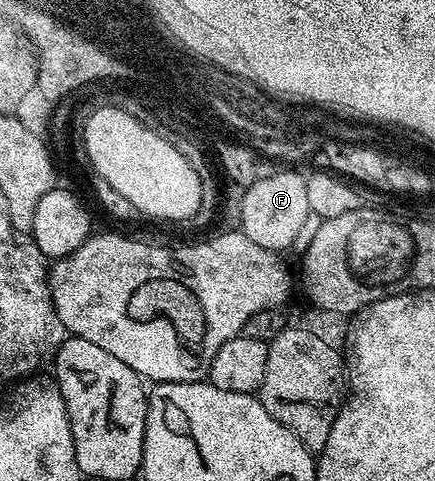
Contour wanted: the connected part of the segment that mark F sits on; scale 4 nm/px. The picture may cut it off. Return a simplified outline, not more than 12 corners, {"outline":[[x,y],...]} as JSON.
{"outline":[[275,171],[247,186],[240,230],[275,253],[312,212],[305,176]]}

